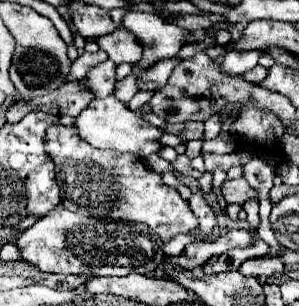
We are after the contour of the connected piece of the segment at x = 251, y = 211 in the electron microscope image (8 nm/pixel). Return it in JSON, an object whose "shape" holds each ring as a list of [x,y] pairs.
{"shape":[[[251,199],[247,205],[243,205],[243,209],[247,211],[247,223],[251,227],[259,225],[259,203],[255,199]]]}

